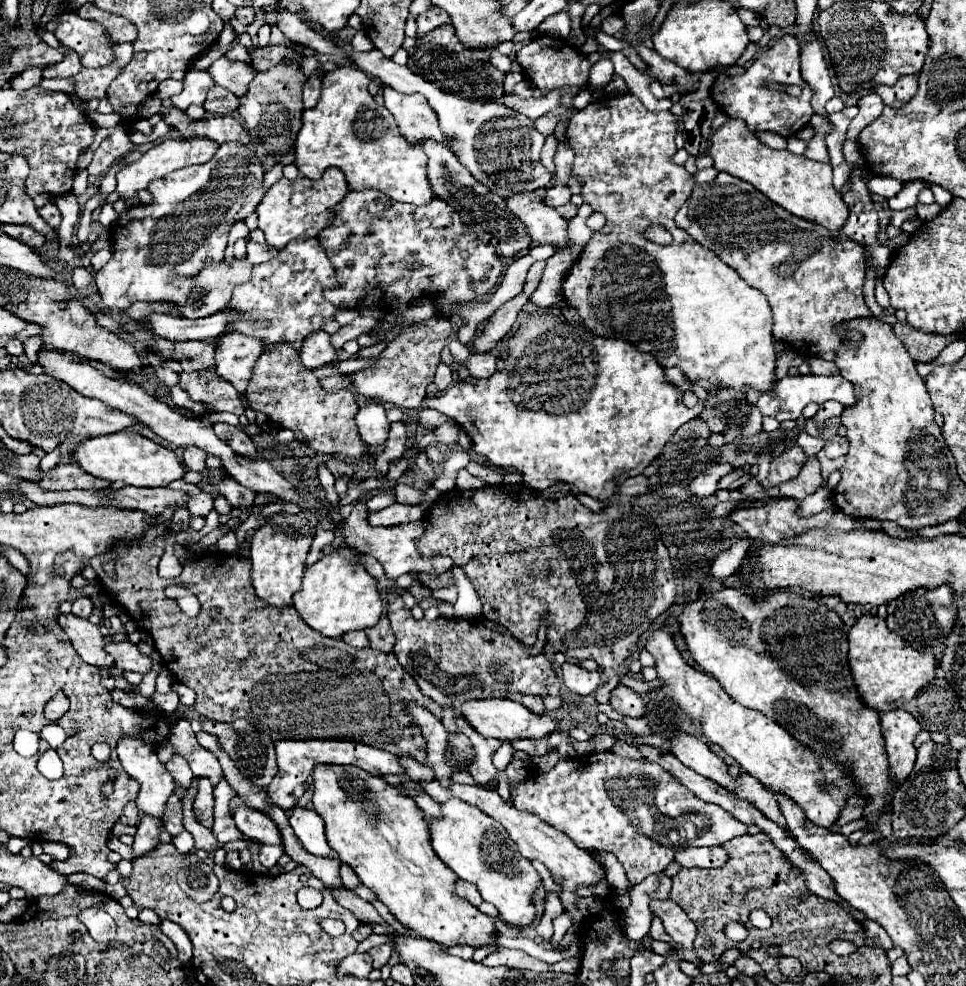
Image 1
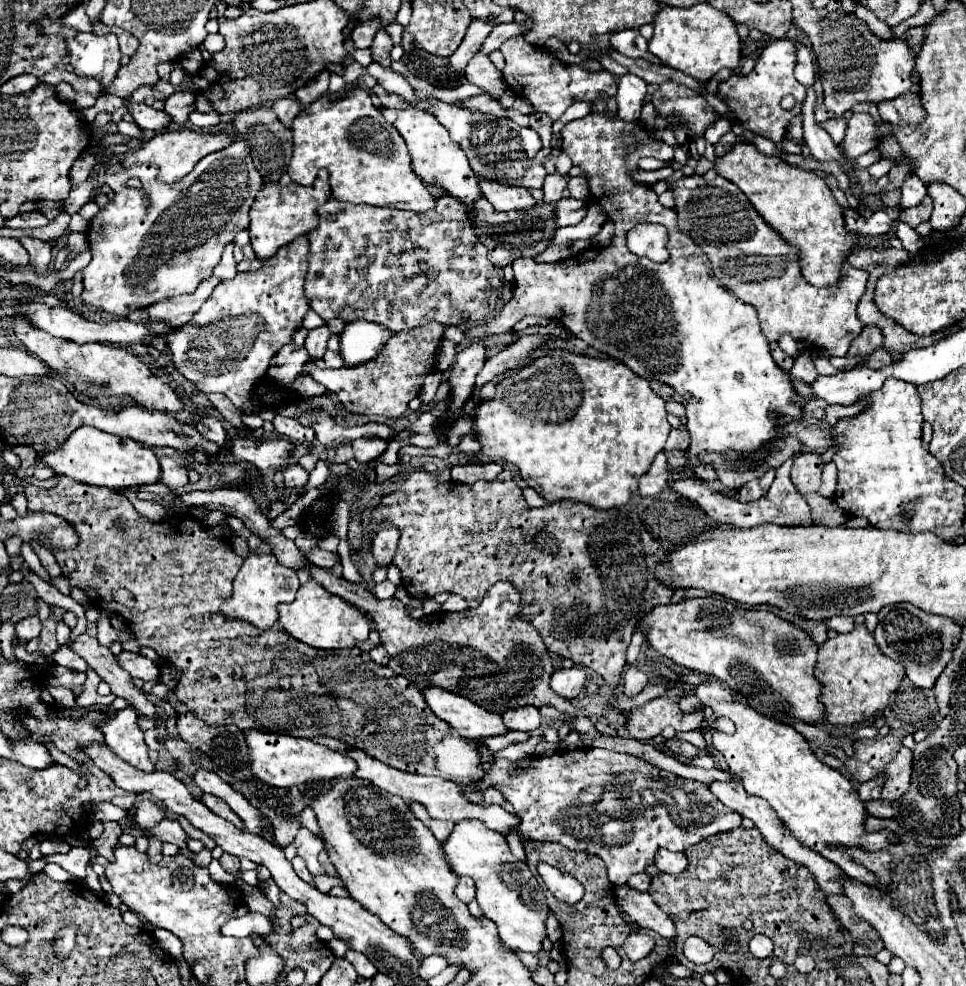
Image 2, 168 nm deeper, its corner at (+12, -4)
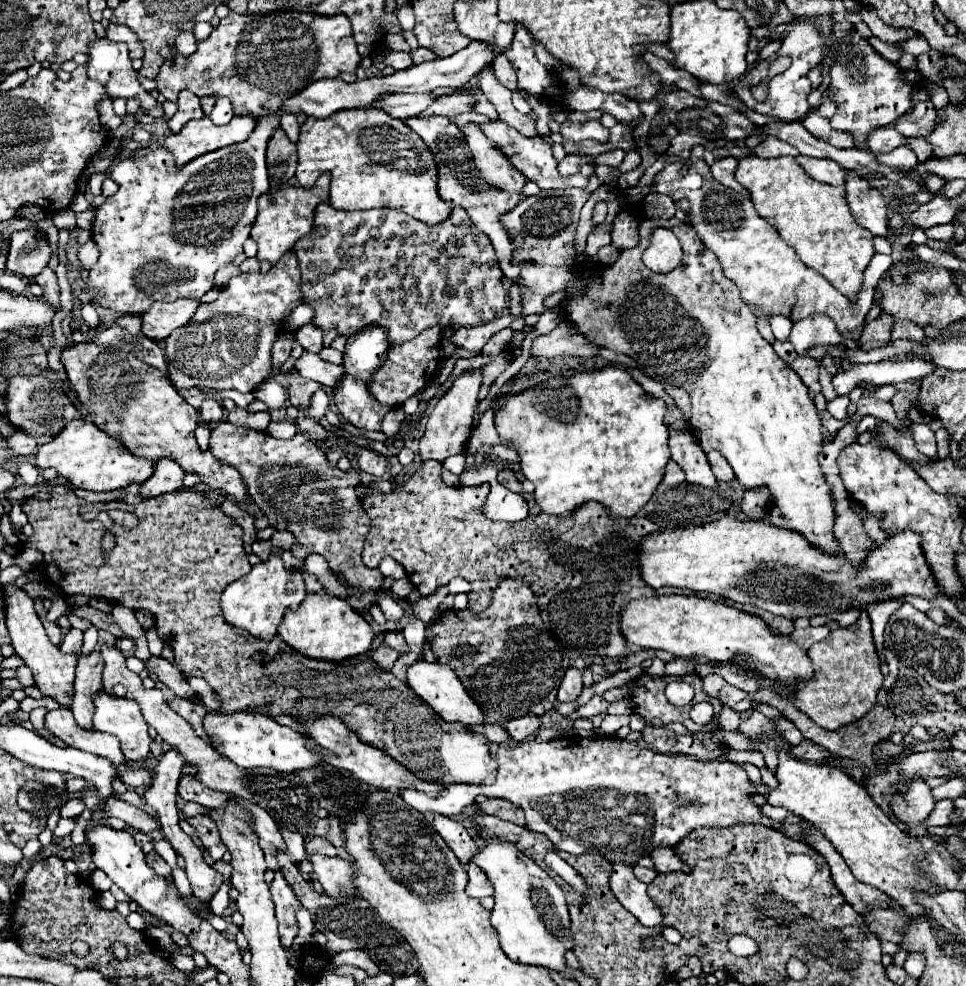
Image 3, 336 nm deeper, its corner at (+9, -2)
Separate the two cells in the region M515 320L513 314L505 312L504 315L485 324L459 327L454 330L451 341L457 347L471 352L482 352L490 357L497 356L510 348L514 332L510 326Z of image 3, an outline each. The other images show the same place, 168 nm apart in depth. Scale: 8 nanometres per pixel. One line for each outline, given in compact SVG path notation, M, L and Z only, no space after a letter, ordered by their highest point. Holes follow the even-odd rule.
M505 312L504 315L478 324L477 326L459 327L454 330L451 341L459 348L470 350L471 352L482 352L483 347L489 342L493 335L501 330L510 327L515 321L513 314Z
M510 327L497 332L483 347L482 354L493 357L499 355L505 349L509 349L513 332Z

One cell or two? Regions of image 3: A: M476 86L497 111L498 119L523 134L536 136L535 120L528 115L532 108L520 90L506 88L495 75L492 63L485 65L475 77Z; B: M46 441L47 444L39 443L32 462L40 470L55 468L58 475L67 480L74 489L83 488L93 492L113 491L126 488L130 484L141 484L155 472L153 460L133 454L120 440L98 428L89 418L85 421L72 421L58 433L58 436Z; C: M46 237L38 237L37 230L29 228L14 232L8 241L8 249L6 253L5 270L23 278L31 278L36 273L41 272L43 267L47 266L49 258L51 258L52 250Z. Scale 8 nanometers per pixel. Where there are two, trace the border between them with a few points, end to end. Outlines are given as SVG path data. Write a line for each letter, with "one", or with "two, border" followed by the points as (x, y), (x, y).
A: two, border (512, 91), (512, 104), (519, 111), (527, 115)
B: one
C: one

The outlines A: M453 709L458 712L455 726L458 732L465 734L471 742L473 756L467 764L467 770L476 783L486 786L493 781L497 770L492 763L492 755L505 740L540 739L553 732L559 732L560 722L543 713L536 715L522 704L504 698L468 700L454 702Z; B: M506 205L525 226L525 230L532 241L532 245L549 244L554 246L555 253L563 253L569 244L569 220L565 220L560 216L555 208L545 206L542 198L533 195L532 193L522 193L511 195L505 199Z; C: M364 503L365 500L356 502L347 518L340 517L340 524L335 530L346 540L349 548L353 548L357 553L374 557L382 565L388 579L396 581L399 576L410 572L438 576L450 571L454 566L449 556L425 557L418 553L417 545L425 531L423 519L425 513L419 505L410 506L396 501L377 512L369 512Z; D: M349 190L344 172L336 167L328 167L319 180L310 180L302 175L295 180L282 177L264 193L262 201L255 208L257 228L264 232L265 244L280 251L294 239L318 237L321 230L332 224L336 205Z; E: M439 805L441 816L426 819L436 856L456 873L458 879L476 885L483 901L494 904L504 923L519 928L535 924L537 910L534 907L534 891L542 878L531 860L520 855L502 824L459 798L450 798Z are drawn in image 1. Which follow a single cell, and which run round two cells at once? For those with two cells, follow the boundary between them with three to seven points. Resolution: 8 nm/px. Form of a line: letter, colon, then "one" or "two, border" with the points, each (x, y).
A: two, border (458, 714), (483, 735), (502, 741)
B: one
C: two, border (367, 511), (366, 518), (373, 525), (398, 525), (407, 521), (422, 519)
D: one
E: one

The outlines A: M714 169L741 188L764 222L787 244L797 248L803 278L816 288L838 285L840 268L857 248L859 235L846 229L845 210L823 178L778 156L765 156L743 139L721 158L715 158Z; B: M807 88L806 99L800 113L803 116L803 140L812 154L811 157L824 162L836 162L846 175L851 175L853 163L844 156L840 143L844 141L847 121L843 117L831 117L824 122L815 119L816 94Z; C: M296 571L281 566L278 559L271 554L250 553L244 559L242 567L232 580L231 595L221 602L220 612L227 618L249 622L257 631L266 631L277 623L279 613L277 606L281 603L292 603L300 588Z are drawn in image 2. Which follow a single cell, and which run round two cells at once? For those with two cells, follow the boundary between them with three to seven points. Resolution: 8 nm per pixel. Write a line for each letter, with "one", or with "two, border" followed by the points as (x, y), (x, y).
A: one
B: two, border (820, 123), (819, 125), (829, 137), (839, 145)
C: one

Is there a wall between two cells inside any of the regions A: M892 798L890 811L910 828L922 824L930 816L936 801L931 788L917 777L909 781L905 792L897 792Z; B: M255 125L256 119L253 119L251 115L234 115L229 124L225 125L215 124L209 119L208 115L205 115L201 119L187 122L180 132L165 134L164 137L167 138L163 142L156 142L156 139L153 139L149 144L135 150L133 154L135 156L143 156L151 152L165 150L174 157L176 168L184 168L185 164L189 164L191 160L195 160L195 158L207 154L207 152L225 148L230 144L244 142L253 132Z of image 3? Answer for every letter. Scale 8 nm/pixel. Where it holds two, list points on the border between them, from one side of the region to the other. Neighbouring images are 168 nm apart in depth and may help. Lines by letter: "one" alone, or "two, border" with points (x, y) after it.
A: one
B: one

